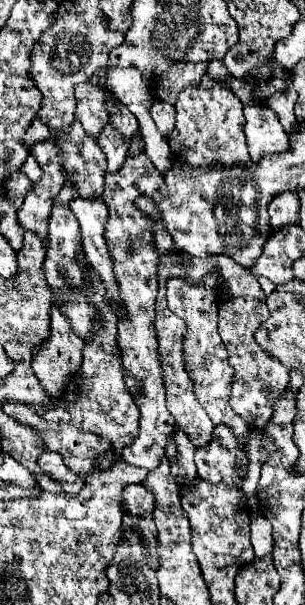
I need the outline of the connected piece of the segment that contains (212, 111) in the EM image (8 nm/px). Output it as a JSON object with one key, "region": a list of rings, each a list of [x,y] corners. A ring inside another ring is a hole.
{"region":[[[211,60],[201,86],[183,90],[177,98],[175,130],[169,134],[167,142],[171,152],[181,154],[191,168],[209,168],[209,164],[247,164],[251,160],[243,132],[243,106],[229,88],[217,84],[223,76],[229,76],[223,60]]]}

